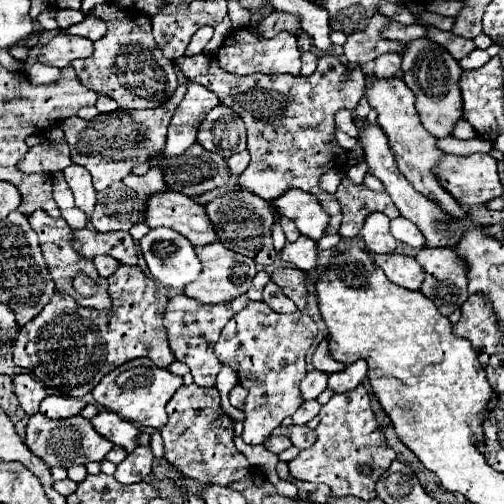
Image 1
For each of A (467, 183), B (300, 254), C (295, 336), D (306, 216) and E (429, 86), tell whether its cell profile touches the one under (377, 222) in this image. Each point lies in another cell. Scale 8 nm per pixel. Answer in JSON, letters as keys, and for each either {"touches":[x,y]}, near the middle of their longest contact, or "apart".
{"A":"apart","B":"apart","C":"apart","D":"apart","E":"apart"}

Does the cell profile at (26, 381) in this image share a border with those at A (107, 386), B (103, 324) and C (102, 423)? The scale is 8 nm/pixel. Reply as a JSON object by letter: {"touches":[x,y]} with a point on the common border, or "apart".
{"A":"apart","B":{"touches":[36,379]},"C":"apart"}

